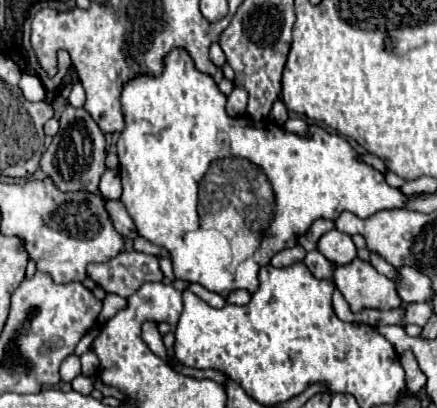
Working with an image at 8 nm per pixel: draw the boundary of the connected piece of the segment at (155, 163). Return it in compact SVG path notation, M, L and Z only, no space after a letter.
M174 48L164 56L164 70L160 76L140 74L132 78L124 86L120 102L122 102L126 128L120 132L116 148L118 148L118 158L120 158L120 178L124 186L122 202L128 214L136 222L140 236L144 236L146 240L158 246L164 246L172 254L174 276L178 280L196 282L204 286L206 290L216 292L220 296L228 296L232 290L236 290L236 278L240 276L240 272L232 274L228 272L226 264L214 264L214 260L188 260L188 258L182 258L182 252L180 252L184 234L200 228L196 188L198 188L198 182L204 178L204 172L208 172L212 160L218 160L224 156L244 156L246 160L252 160L252 164L256 164L260 170L264 170L274 190L274 218L264 238L260 240L260 246L254 252L254 256L250 256L248 262L242 262L244 266L242 286L250 294L258 288L258 270L264 264L270 264L270 258L276 252L296 246L298 236L304 234L316 218L336 220L340 212L344 210L356 214L358 218L368 218L380 210L402 208L404 202L408 200L408 196L404 196L398 188L392 188L386 184L382 172L378 172L376 168L364 162L358 162L358 154L342 136L328 134L320 126L310 126L310 136L300 138L272 122L252 122L248 116L230 118L224 110L226 96L220 92L212 76L196 70L190 54L184 48Z

